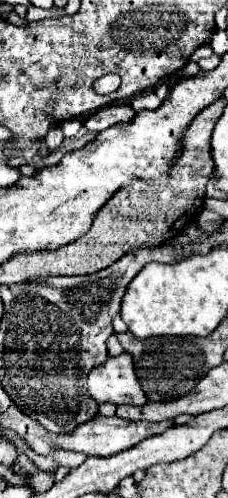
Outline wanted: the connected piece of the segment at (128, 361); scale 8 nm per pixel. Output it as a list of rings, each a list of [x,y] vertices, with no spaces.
[[[129,353],[117,357],[107,357],[105,363],[93,367],[87,375],[89,395],[97,403],[115,403],[115,405],[141,405],[145,395],[137,383],[133,371],[133,359]]]

